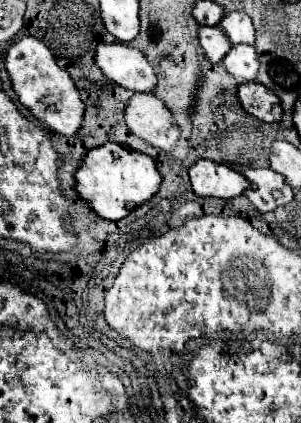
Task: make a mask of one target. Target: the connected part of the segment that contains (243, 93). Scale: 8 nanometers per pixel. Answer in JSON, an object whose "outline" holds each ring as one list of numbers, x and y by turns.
{"outline":[[242,82,238,86,238,100,250,116,262,122,278,122,282,118,278,96,260,82]]}

